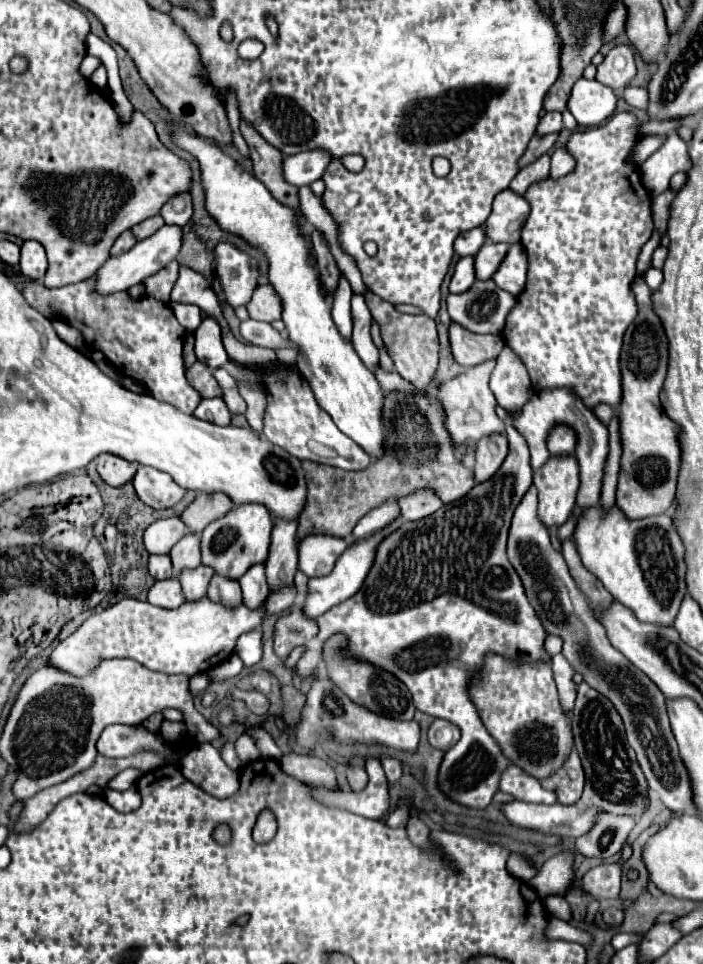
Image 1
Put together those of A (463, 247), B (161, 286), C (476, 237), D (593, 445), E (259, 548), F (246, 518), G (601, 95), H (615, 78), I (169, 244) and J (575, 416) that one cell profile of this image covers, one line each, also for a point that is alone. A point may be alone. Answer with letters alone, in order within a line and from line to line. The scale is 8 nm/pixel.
A C
B
D J
E F
G
H
I

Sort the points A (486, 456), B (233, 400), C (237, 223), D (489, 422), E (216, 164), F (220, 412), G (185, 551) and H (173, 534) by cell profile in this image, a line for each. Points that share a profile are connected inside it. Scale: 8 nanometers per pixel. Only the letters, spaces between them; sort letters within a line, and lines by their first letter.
A
B
C E
D
F
G
H

